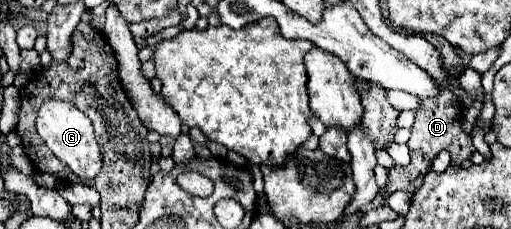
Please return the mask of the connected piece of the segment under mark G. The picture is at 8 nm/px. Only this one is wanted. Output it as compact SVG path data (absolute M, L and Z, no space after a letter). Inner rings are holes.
M46 100L38 108L36 118L38 134L46 142L46 146L52 150L56 158L60 158L76 176L80 178L94 178L102 168L102 152L98 148L92 122L84 112L80 112L74 104L62 102L62 100Z

